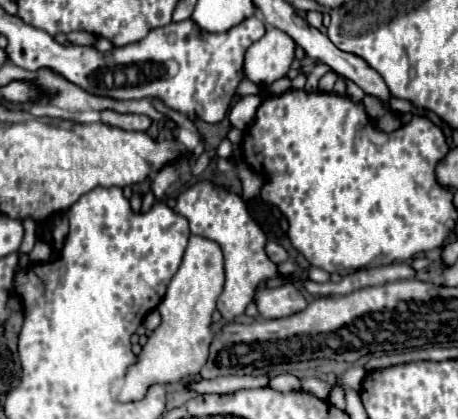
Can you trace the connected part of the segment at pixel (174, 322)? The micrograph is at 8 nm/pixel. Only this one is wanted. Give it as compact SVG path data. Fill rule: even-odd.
M199 235L189 237L187 251L183 261L169 281L167 293L159 303L161 325L151 333L143 353L137 357L137 365L129 369L123 389L119 391L119 401L137 401L143 399L145 391L153 383L175 383L183 377L197 375L199 369L207 363L209 347L213 341L211 331L211 315L217 305L217 297L223 290L225 283L224 257L221 247Z

